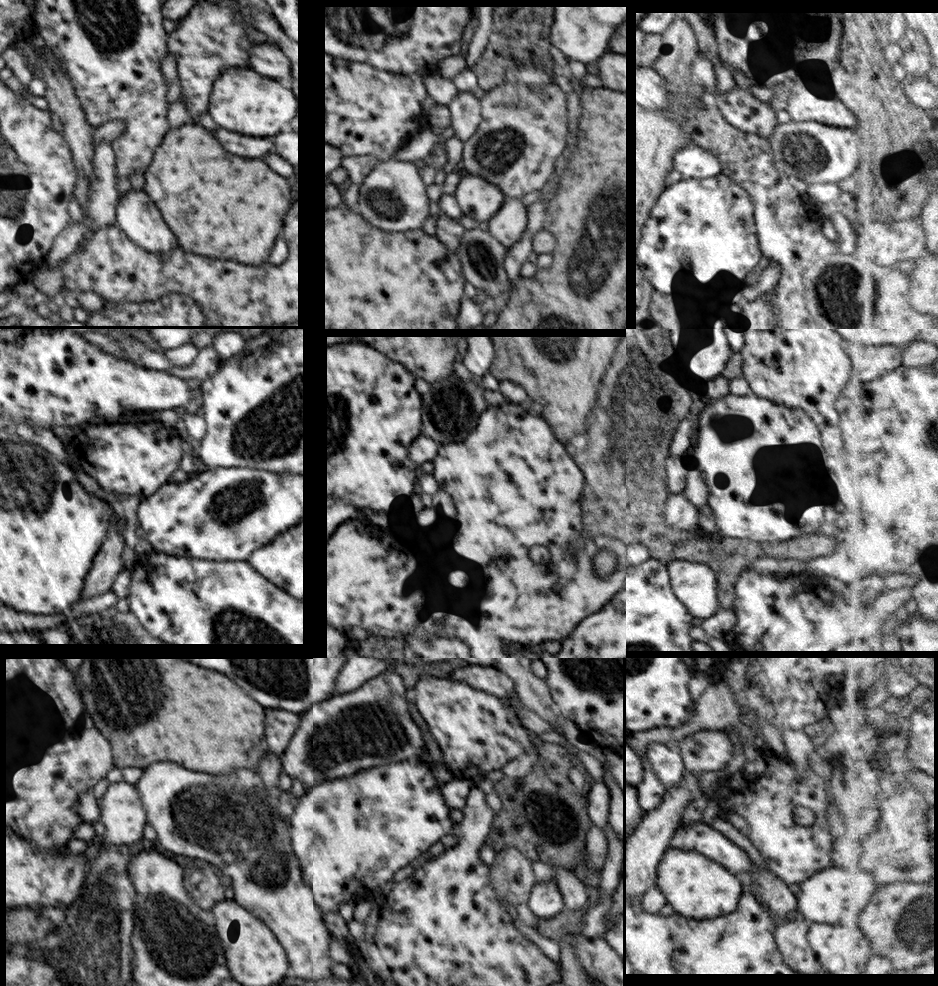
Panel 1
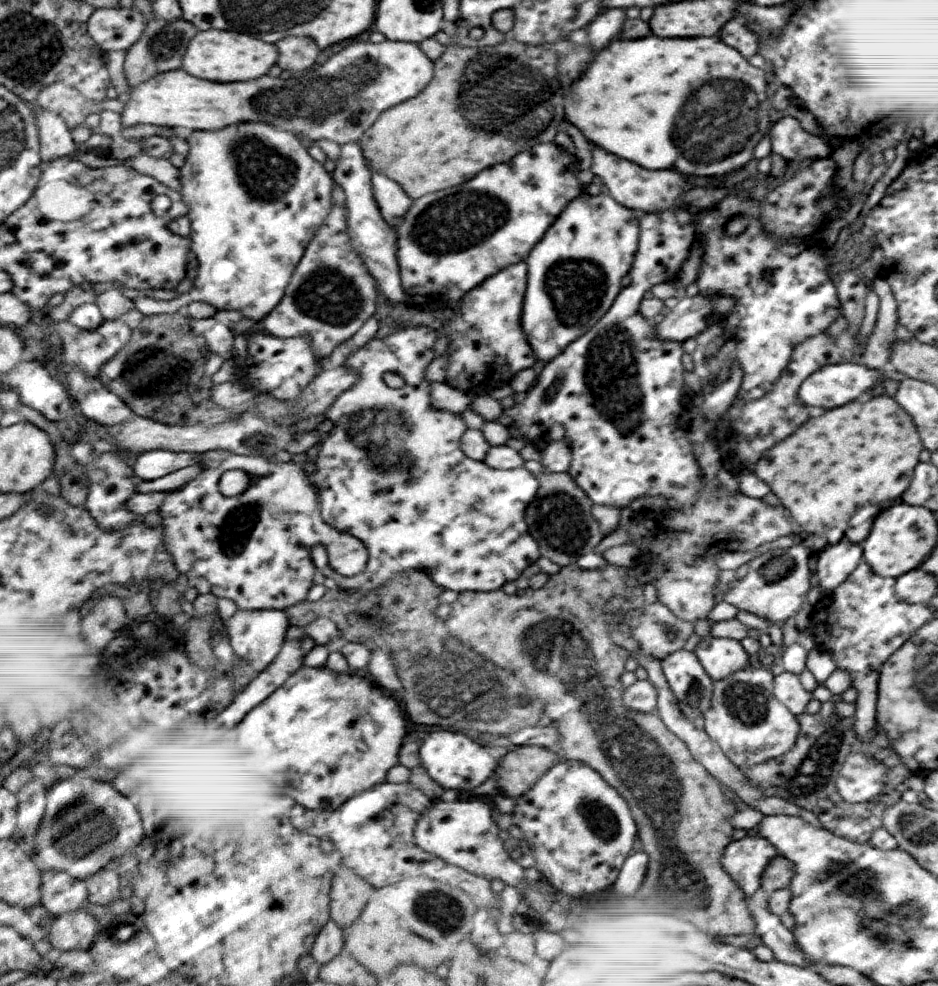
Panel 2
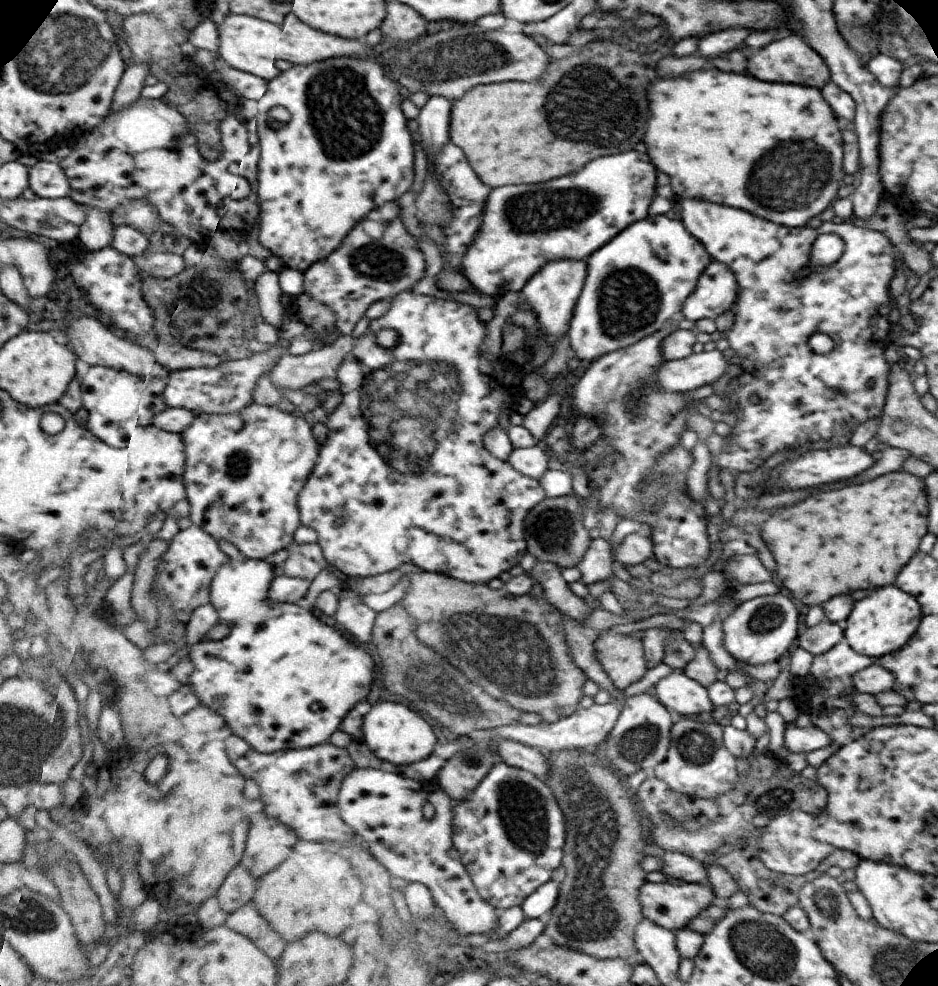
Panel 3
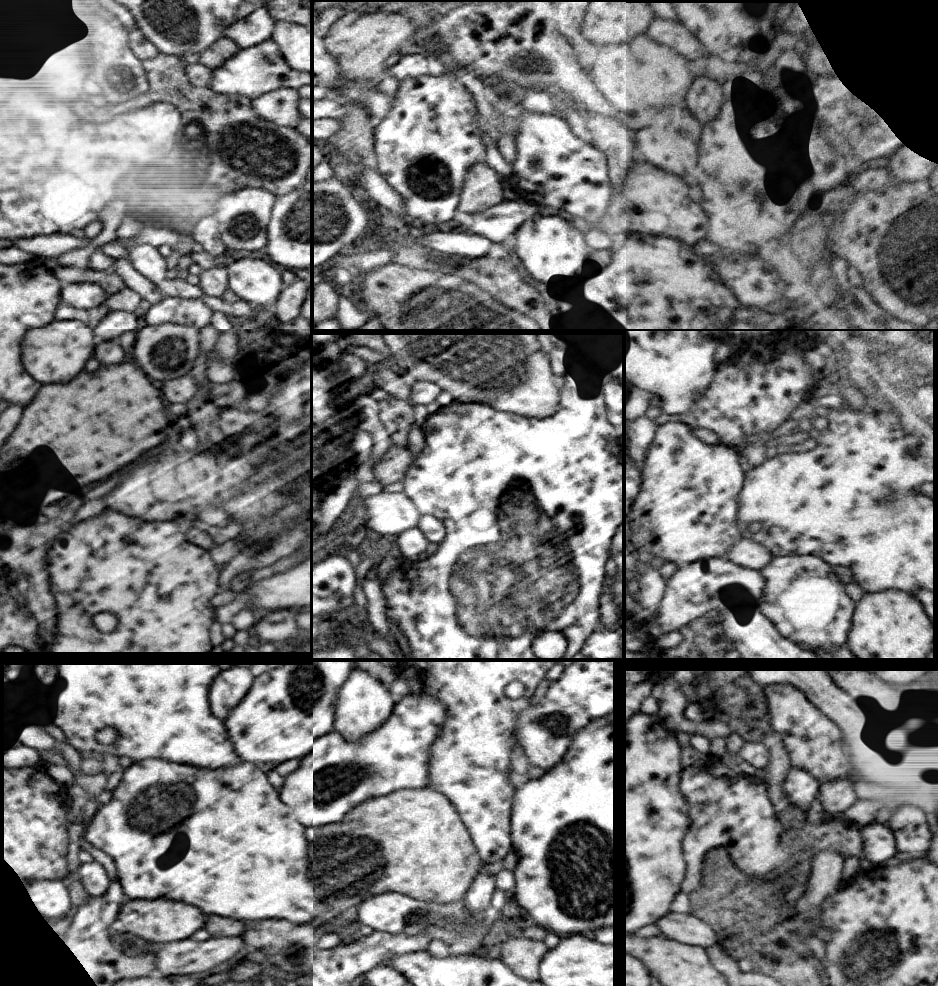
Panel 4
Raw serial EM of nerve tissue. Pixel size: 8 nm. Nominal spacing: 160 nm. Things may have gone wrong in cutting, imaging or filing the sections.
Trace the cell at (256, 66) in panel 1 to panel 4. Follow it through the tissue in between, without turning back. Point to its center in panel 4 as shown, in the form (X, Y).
(88, 295)

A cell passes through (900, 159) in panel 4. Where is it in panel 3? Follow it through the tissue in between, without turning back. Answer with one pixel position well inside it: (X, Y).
(3, 844)

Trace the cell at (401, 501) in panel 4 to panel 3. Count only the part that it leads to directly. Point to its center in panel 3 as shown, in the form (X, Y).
(531, 461)

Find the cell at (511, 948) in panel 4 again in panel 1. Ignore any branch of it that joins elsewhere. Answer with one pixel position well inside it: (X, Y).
(202, 886)

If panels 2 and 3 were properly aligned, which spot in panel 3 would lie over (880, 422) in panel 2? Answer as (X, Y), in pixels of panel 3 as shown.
(888, 507)

